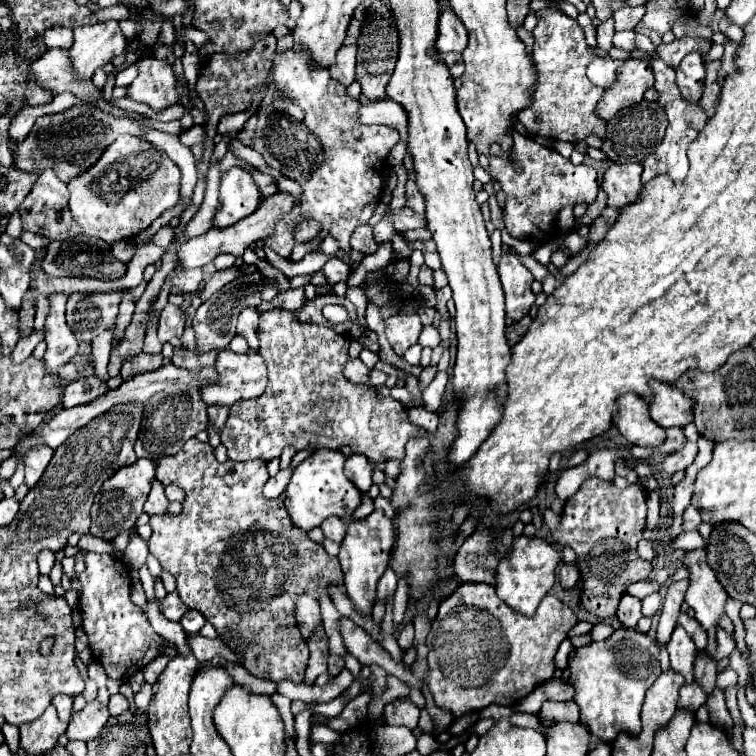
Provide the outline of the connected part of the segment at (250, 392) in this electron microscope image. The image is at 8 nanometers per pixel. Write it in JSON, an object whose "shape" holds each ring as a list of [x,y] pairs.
{"shape":[[[224,349],[219,352],[215,360],[217,368],[217,380],[207,382],[199,388],[201,398],[205,400],[207,406],[231,406],[241,398],[253,398],[260,396],[268,383],[268,371],[263,357],[259,353],[238,354],[230,349]]]}

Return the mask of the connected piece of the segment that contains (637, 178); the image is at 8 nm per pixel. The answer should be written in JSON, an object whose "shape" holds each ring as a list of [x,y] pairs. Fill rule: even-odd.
{"shape":[[[611,164],[607,170],[605,170],[605,178],[603,178],[603,184],[601,188],[605,190],[607,194],[607,204],[609,206],[623,206],[623,204],[631,204],[633,200],[637,200],[639,196],[639,190],[641,190],[641,164]]]}

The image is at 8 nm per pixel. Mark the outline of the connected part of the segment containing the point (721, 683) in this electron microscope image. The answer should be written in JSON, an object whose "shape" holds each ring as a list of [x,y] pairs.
{"shape":[[[727,666],[727,668],[723,668],[723,670],[717,672],[717,686],[721,690],[725,690],[731,684],[737,684],[737,672],[731,666]]]}

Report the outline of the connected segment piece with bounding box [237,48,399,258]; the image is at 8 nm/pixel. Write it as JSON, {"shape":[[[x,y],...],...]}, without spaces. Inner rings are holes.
{"shape":[[[289,48],[285,52],[275,54],[271,70],[269,70],[269,84],[261,100],[261,106],[245,122],[243,130],[237,134],[237,140],[257,150],[271,168],[281,170],[283,176],[295,180],[301,186],[301,194],[293,198],[293,208],[285,216],[281,216],[281,220],[277,220],[273,234],[267,236],[267,240],[257,240],[257,244],[249,246],[253,252],[261,248],[271,248],[279,256],[287,258],[295,246],[295,230],[307,220],[315,220],[323,236],[333,236],[339,242],[339,250],[343,252],[351,250],[349,238],[353,230],[359,224],[367,224],[375,206],[381,200],[381,190],[385,186],[387,156],[399,140],[399,132],[389,126],[361,124],[357,120],[359,108],[361,108],[359,100],[351,98],[345,86],[337,84],[329,76],[327,68],[321,68],[319,64],[315,64],[307,50]]]}

